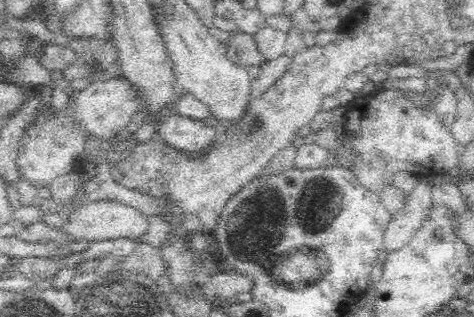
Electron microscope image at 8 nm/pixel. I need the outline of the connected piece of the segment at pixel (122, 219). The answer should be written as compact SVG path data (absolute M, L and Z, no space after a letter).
M100 200L87 202L66 218L65 223L60 228L67 236L73 240L110 241L113 239L126 239L128 242L137 240L148 231L147 215L143 215L141 210L123 204L115 200Z

